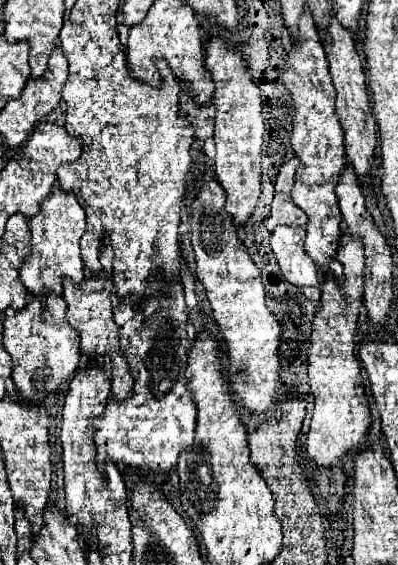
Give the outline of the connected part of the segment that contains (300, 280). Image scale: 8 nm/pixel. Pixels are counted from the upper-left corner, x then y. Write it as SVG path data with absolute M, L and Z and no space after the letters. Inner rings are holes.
M277 227L271 233L271 249L277 257L283 277L297 287L319 285L319 273L315 263L303 251L305 229L303 227Z

